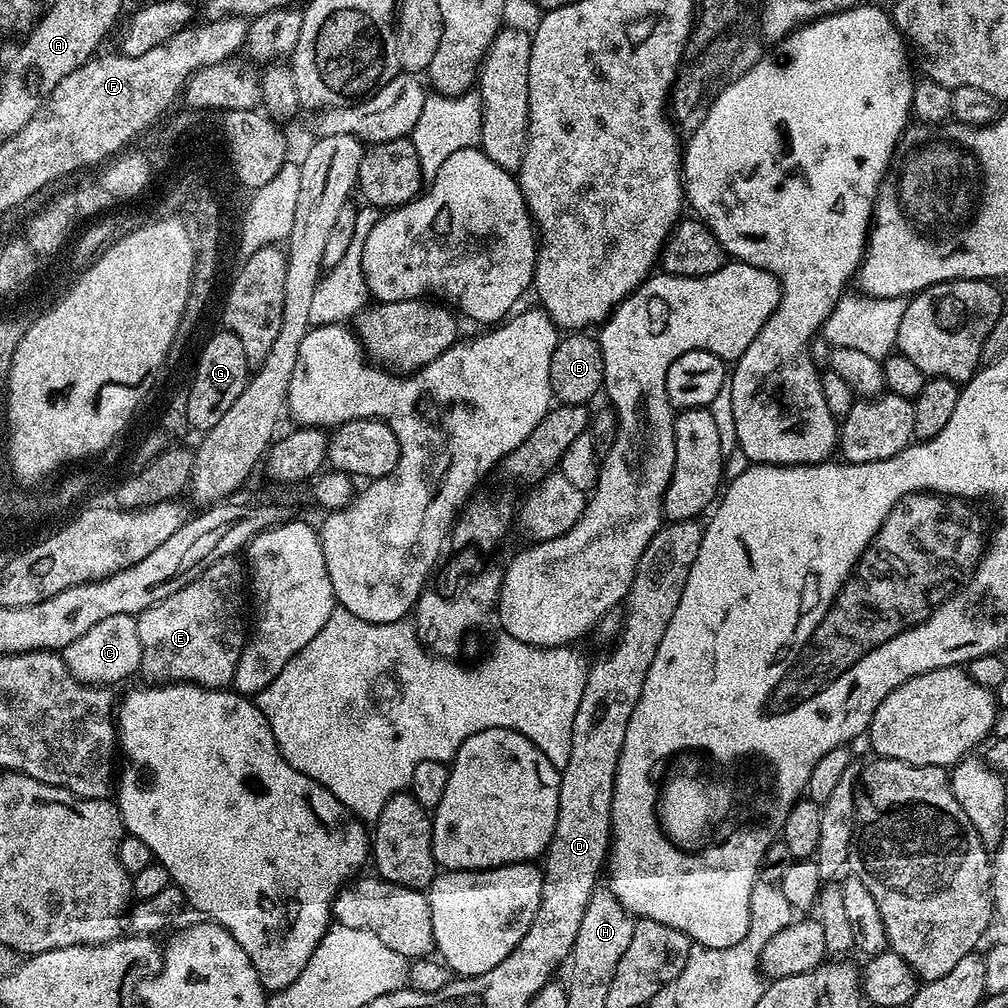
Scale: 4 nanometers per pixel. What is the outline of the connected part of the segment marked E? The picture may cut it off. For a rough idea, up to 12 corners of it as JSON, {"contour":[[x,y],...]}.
{"contour":[[236,556],[136,617],[152,686],[224,690],[246,643]]}

